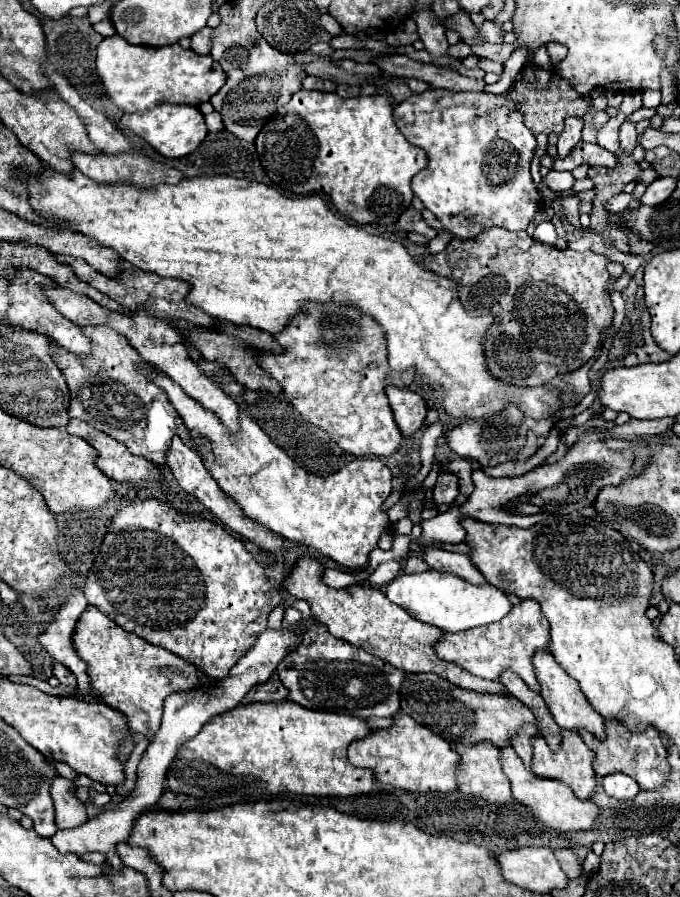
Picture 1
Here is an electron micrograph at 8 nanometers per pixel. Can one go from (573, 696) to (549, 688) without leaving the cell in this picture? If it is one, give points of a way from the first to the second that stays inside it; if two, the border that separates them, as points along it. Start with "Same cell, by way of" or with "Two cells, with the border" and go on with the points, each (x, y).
Same cell, by way of (561, 691)

